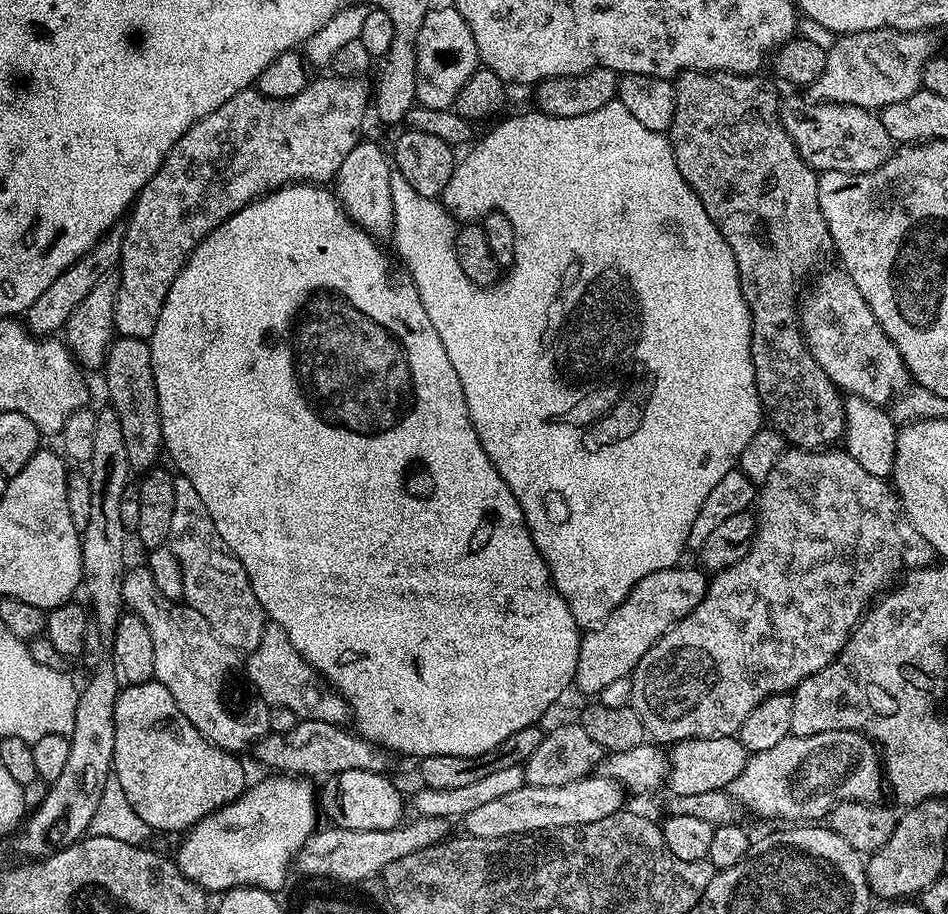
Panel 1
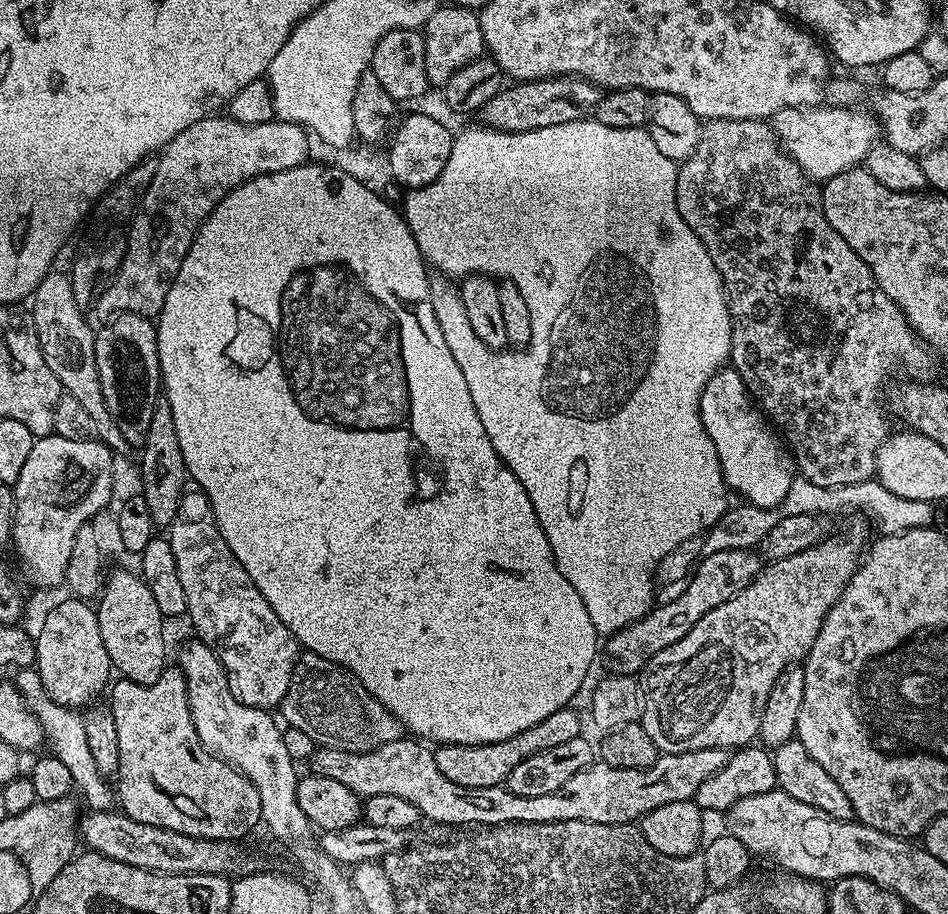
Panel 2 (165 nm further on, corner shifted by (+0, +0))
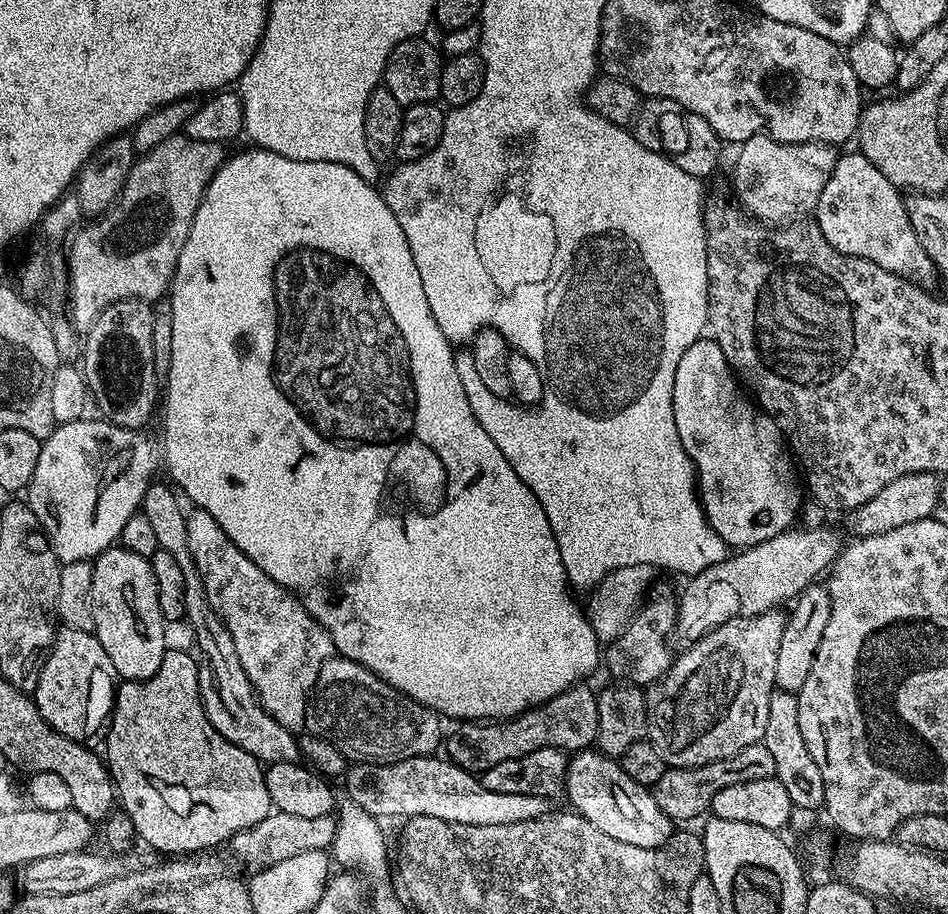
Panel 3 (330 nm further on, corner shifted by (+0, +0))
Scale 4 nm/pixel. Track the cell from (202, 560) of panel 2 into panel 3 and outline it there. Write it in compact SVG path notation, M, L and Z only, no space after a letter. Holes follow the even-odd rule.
M193 507L191 511L186 515L186 546L190 546L190 558L194 558L194 566L202 578L202 586L214 614L222 618L230 638L234 640L238 662L242 662L242 670L246 670L246 678L250 678L256 699L266 714L278 722L278 726L286 726L286 730L293 734L303 733L308 696L318 678L318 670L322 670L324 663L334 655L330 634L309 614L306 606L302 606L298 597L278 586L270 574L254 566L254 562L246 558L246 554L242 554L242 550L238 550L230 538L226 538L226 530L222 530L222 526L210 518L205 508Z

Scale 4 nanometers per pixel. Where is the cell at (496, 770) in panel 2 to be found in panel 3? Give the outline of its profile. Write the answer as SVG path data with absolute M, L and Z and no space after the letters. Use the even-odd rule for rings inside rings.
M581 682L574 688L567 688L546 703L528 708L510 720L457 723L453 727L456 729L446 736L447 759L467 772L482 774L490 770L490 766L498 766L498 762L522 758L534 754L534 750L556 748L565 754L575 754L591 749L598 734L598 702L597 693L591 692L588 686Z

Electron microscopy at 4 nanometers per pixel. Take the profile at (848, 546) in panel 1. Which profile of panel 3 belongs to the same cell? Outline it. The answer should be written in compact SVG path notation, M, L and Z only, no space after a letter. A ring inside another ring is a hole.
M780 610L763 612L757 616L747 618L737 618L727 620L725 624L720 624L712 632L700 640L695 640L692 644L687 645L683 650L684 653L677 655L673 659L672 665L668 667L668 673L665 674L655 684L647 689L646 699L648 701L648 731L646 739L649 744L653 744L662 754L665 765L668 768L701 768L704 764L718 762L722 758L730 758L738 754L738 750L746 750L746 746L761 743L766 734L766 714L770 714L770 698L776 688L776 679L774 678L774 666L778 663L778 645L782 643L782 630L784 629L785 613Z

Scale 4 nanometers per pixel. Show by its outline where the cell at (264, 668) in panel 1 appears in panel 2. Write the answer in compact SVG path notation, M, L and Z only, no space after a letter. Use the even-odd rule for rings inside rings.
M305 651L297 660L296 668L292 671L288 693L280 704L278 712L282 720L284 715L283 723L287 727L302 730L302 734L308 735L321 748L369 752L401 739L406 732L400 720L394 718L394 714L390 714L390 710L386 710L386 706L382 706L382 702L378 702L378 698L374 698L374 694L370 694L370 690L366 690L366 686L362 686L362 682L358 682L347 668L310 651Z

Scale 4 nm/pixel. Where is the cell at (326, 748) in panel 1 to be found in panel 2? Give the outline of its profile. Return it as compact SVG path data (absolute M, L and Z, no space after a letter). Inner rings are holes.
M401 738L390 742L381 748L375 748L369 752L351 752L350 750L334 750L333 748L317 747L316 752L310 761L310 772L313 776L321 776L322 778L334 778L334 782L342 782L342 786L346 786L350 790L354 790L356 795L363 798L373 796L374 794L395 794L397 798L406 798L406 802L414 802L414 806L421 814L421 817L426 821L433 820L431 823L436 826L449 826L448 824L472 824L468 826L499 826L502 824L549 824L550 822L570 822L571 820L581 820L582 822L598 822L599 824L630 824L639 821L640 817L644 816L650 810L658 810L658 806L666 806L666 802L682 802L683 800L691 800L696 795L698 786L702 786L702 782L706 782L706 778L710 778L710 774L714 774L718 770L722 770L722 766L726 766L730 752L726 748L707 748L706 750L694 750L693 752L683 752L682 754L660 754L650 766L645 768L615 768L603 762L593 762L589 768L578 770L578 774L574 774L574 778L570 778L570 782L562 782L562 786L558 786L558 790L550 790L550 794L538 794L538 798L522 798L522 794L514 794L506 786L498 788L471 788L470 786L454 786L454 782L450 782L450 778L443 776L438 766L434 762L434 751L427 743L421 742L416 738Z

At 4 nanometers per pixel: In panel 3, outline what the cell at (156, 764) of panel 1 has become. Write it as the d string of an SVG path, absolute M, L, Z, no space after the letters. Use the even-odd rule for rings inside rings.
M169 647L162 658L162 666L158 666L158 674L154 674L149 680L123 681L116 689L110 723L106 728L106 733L108 732L106 763L109 772L112 773L112 782L116 786L119 807L130 816L136 835L141 841L145 840L156 852L166 852L162 854L171 854L176 858L183 857L185 854L200 854L196 852L204 852L207 848L216 848L219 844L227 845L234 834L262 822L262 818L266 818L268 813L273 811L270 790L266 790L265 769L260 761L255 760L250 754L246 754L246 750L234 746L234 742L222 738L222 734L218 734L218 730L214 730L214 726L210 726L210 722L206 718L206 710L202 706L200 687L198 686L200 666L197 657L191 651L189 652Z

